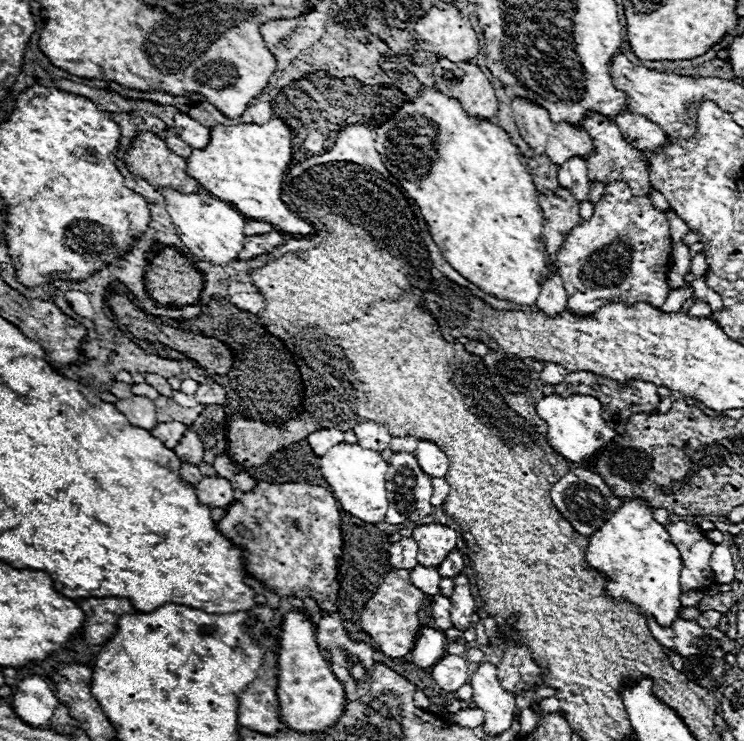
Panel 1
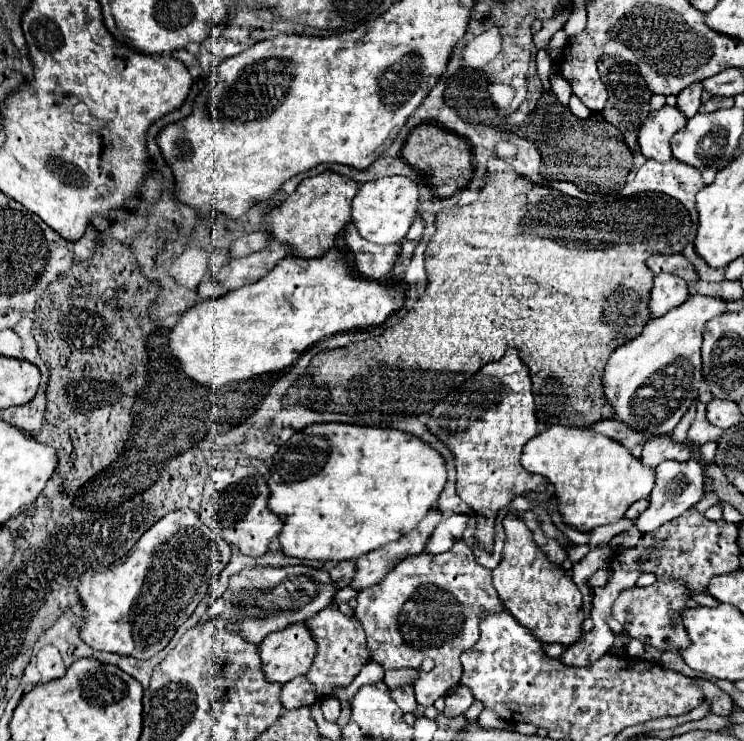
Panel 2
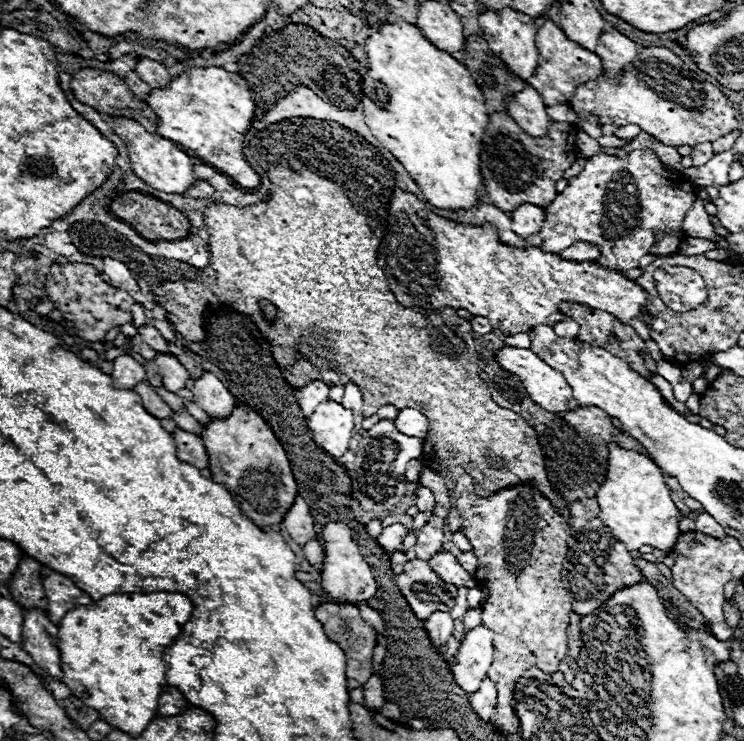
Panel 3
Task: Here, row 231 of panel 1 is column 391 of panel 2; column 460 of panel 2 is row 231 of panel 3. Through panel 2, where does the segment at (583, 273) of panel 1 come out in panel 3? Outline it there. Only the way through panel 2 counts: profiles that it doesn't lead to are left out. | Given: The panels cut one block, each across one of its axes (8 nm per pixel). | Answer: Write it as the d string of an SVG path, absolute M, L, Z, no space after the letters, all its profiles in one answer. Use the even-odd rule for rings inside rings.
M600 150L586 158L584 170L572 176L568 188L546 208L546 222L540 230L542 248L558 254L576 242L592 242L602 246L606 262L598 262L600 266L616 272L638 268L640 258L656 242L654 230L660 228L668 234L682 230L684 216L694 200L692 182L668 172L652 150L630 150L624 158Z

